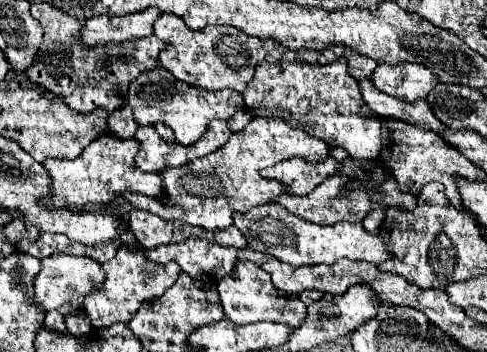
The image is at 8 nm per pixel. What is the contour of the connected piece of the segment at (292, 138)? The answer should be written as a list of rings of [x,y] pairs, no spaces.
[[[256,116],[237,134],[231,134],[229,142],[205,158],[189,162],[181,168],[167,168],[161,172],[167,204],[155,202],[155,198],[147,198],[145,194],[123,194],[135,208],[153,212],[163,220],[183,220],[191,226],[199,226],[205,230],[223,230],[233,224],[233,214],[247,214],[255,206],[269,204],[279,194],[285,194],[285,186],[273,180],[265,180],[259,176],[261,168],[275,166],[277,162],[301,156],[309,162],[319,162],[327,158],[329,146],[327,142],[313,138],[301,130],[293,130],[279,118],[263,118]]]

